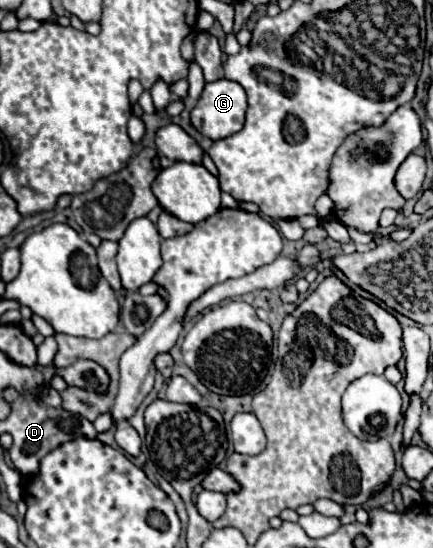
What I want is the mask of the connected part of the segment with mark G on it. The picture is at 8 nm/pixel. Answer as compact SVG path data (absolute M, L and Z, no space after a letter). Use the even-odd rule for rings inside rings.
M217 79L207 83L195 109L191 111L193 127L217 141L237 133L245 125L247 99L239 83L229 79Z

